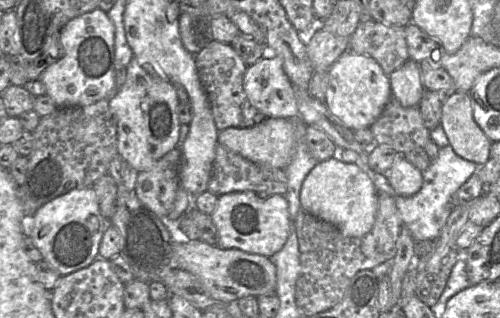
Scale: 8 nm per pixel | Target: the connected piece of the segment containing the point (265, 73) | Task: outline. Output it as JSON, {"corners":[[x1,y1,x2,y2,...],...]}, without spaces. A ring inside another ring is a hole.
{"corners":[[267,52,255,64,247,67,243,86,250,103,267,118,292,118,299,116,294,86,284,71,281,57]]}

